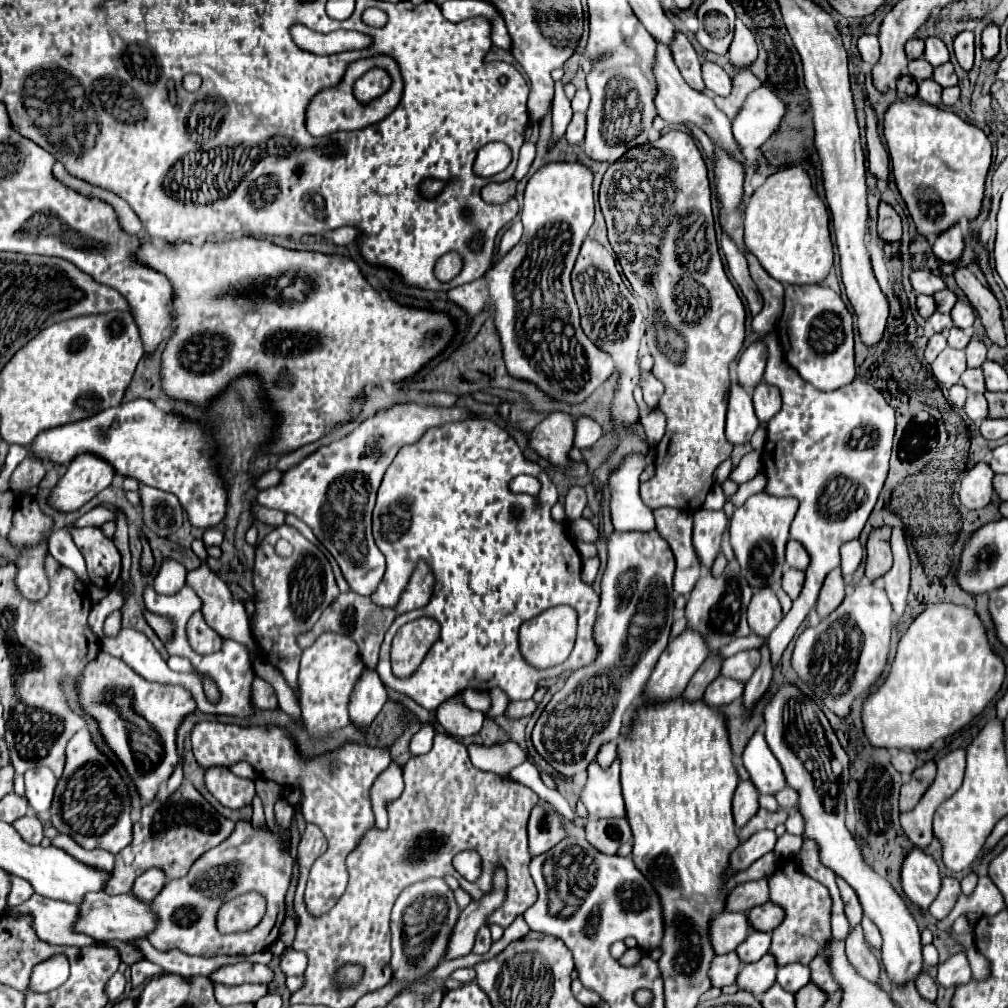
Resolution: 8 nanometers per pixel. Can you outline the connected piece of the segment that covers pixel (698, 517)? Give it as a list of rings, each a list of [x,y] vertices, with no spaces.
[[[702,508],[694,512],[694,548],[706,568],[712,568],[712,562],[720,552],[720,540],[726,526],[728,518],[722,510]]]

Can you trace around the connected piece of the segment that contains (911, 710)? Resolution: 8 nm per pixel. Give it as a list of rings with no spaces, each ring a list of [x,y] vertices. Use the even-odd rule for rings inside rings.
[[[956,604],[928,606],[908,630],[900,636],[896,656],[884,684],[878,686],[862,704],[864,734],[874,748],[898,748],[898,750],[926,750],[934,740],[946,738],[966,726],[978,716],[986,704],[998,694],[1004,680],[1004,662],[990,650],[982,630],[980,618],[974,610]]]

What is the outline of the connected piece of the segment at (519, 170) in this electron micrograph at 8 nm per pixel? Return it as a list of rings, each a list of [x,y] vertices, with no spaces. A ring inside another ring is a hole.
[[[526,142],[520,150],[520,160],[518,160],[518,166],[516,166],[516,172],[514,172],[516,182],[520,182],[528,174],[530,166],[534,162],[534,156],[536,156],[536,146],[532,142]]]

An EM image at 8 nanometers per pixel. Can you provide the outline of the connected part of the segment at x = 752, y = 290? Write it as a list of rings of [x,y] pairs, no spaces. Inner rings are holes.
[[[722,232],[720,244],[727,261],[729,272],[732,278],[736,280],[736,284],[740,286],[744,298],[748,300],[750,312],[752,314],[758,314],[762,310],[762,298],[760,298],[760,292],[758,292],[756,284],[750,278],[746,258],[736,244],[730,240],[730,236],[726,236],[724,232]]]

